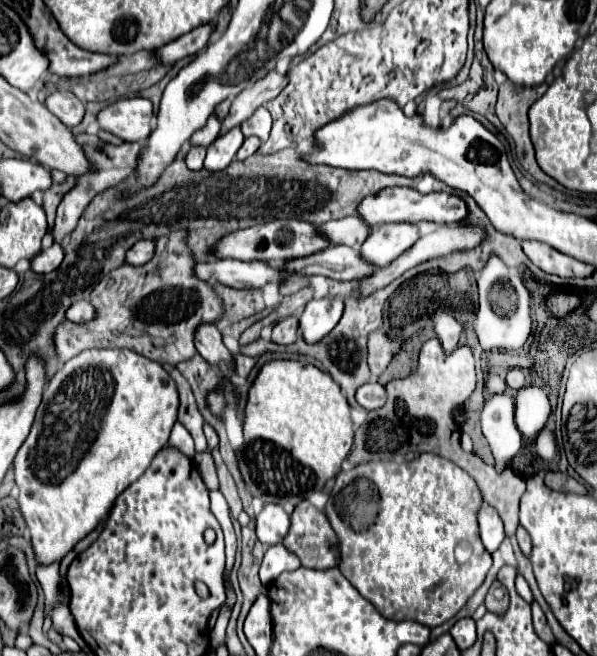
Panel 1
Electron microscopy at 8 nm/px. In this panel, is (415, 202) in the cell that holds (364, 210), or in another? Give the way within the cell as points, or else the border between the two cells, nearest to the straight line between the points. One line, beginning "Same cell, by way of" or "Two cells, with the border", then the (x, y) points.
Same cell, by way of (391, 203)

